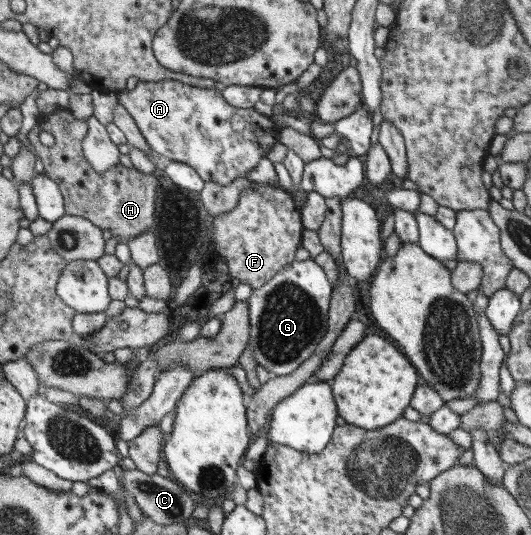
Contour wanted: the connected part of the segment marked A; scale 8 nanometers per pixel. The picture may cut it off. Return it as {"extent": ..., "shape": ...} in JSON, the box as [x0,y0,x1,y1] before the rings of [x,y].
{"extent":[117,80,281,186],"shape":[[[161,80],[159,82],[139,81],[134,90],[128,91],[125,89],[121,92],[117,92],[117,98],[119,105],[125,107],[126,110],[129,111],[129,114],[135,119],[141,134],[145,137],[147,144],[152,148],[156,155],[161,156],[165,161],[184,162],[185,164],[188,164],[201,175],[201,178],[205,182],[212,180],[221,186],[225,186],[226,184],[231,184],[236,178],[248,176],[248,174],[259,164],[262,156],[267,154],[267,150],[273,148],[273,146],[280,140],[279,136],[281,130],[279,130],[278,126],[274,124],[270,117],[255,111],[253,107],[244,109],[229,104],[223,98],[221,92],[216,89],[197,88],[197,86],[181,84],[181,82],[177,82],[177,80]]]}

